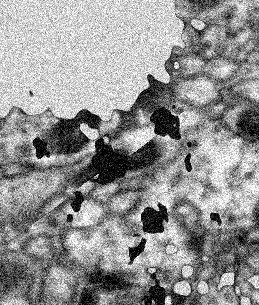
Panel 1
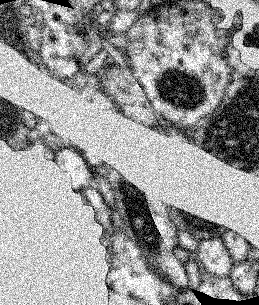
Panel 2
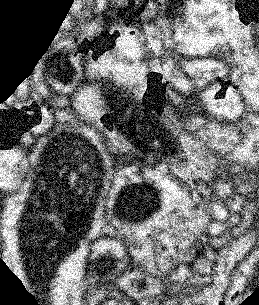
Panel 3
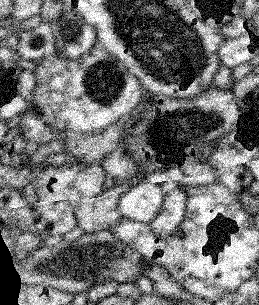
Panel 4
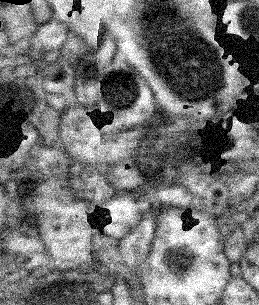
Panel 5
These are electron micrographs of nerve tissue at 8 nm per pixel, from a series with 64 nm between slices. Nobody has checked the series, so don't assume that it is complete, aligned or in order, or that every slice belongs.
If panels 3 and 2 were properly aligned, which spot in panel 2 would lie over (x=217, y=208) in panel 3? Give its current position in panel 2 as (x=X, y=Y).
(x=119, y=23)

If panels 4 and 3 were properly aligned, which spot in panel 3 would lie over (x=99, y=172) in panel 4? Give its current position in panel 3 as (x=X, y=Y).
(x=200, y=128)

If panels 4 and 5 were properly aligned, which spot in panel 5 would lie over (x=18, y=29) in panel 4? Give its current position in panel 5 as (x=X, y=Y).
(x=38, y=59)

